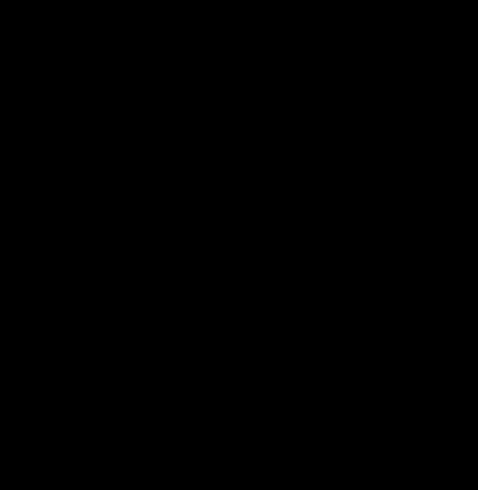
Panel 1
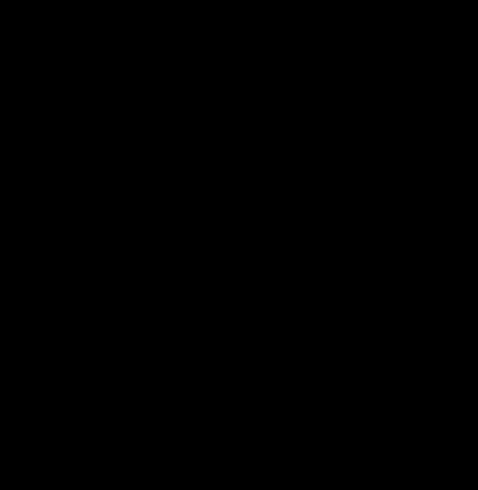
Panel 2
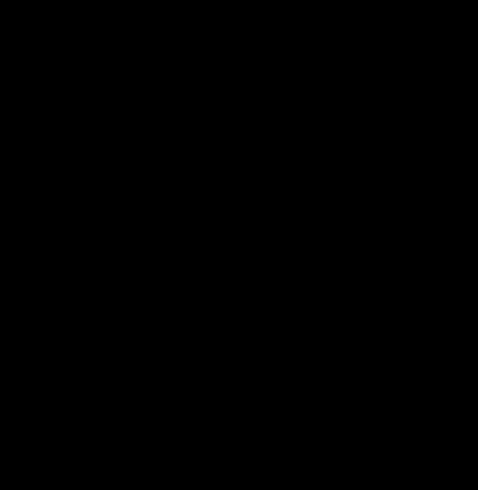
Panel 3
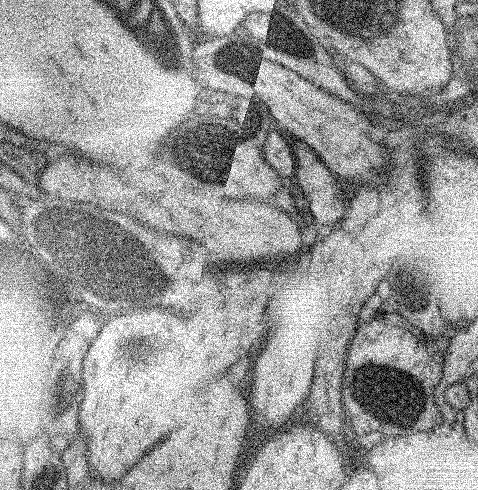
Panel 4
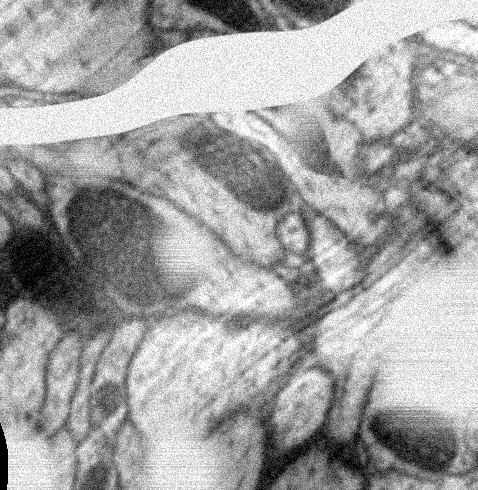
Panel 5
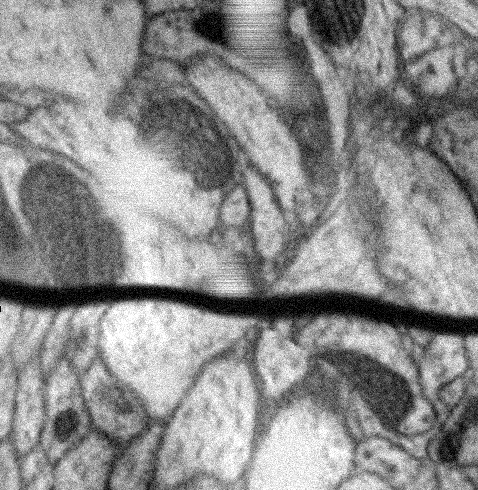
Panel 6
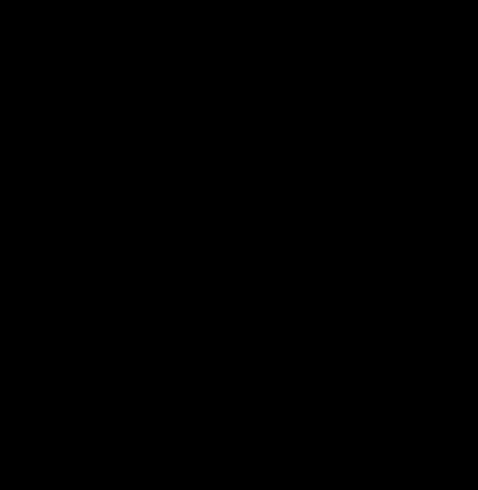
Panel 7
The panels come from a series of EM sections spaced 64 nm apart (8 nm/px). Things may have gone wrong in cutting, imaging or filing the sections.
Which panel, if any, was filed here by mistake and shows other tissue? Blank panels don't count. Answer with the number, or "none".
none

